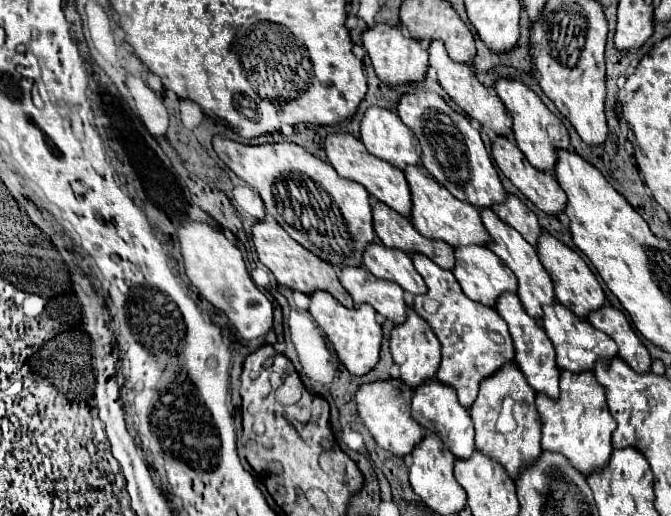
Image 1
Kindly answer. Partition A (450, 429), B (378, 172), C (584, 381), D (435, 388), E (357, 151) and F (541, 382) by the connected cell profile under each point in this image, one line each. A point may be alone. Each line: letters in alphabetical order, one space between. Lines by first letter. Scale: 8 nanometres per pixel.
A D
B E
C
F

